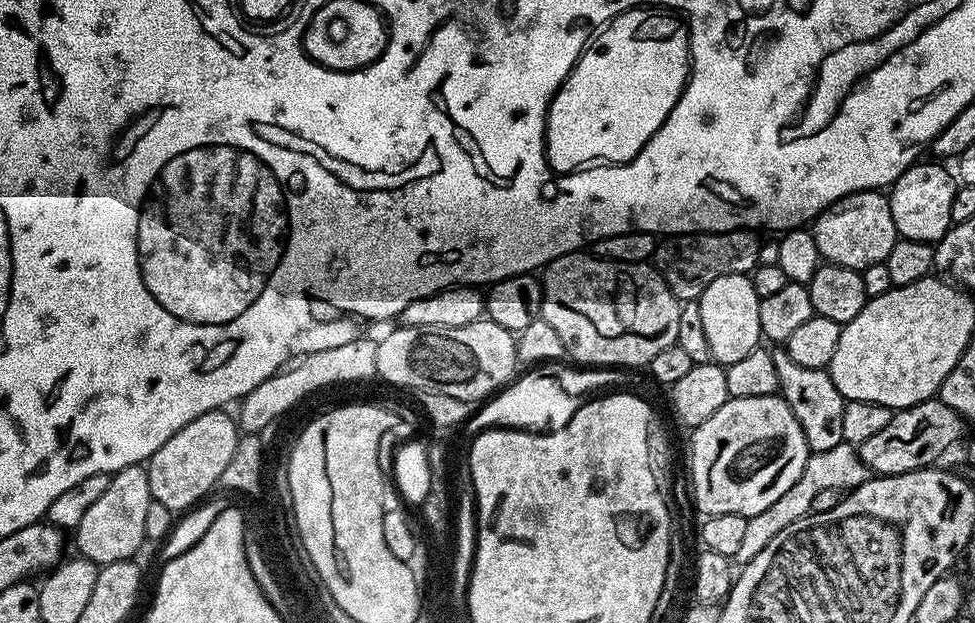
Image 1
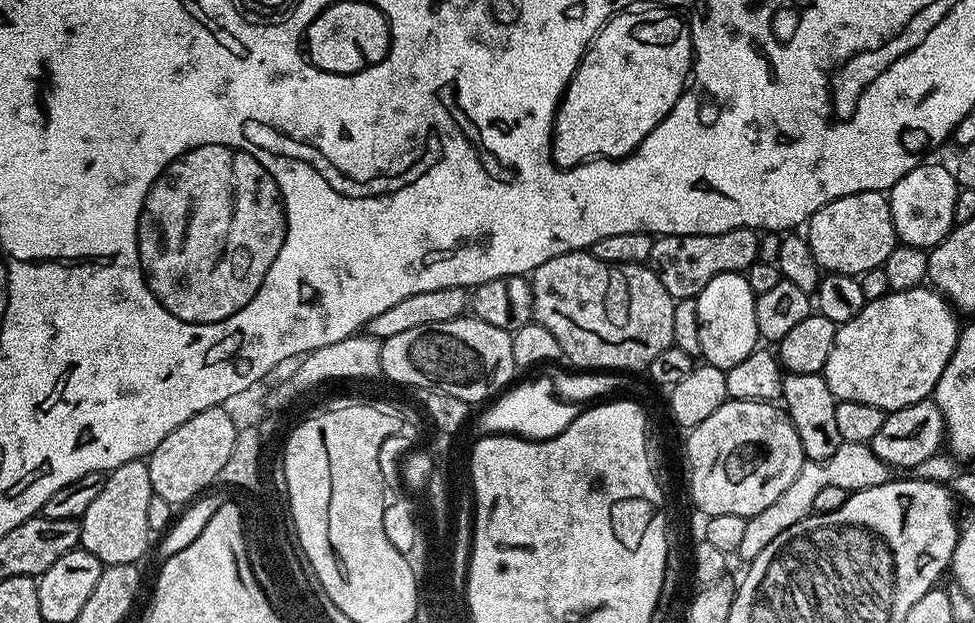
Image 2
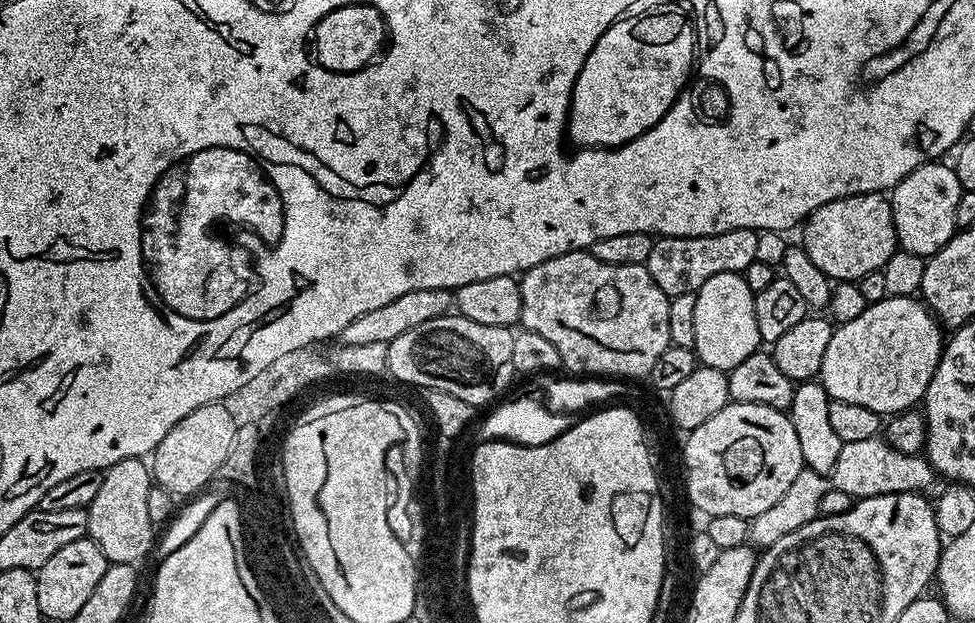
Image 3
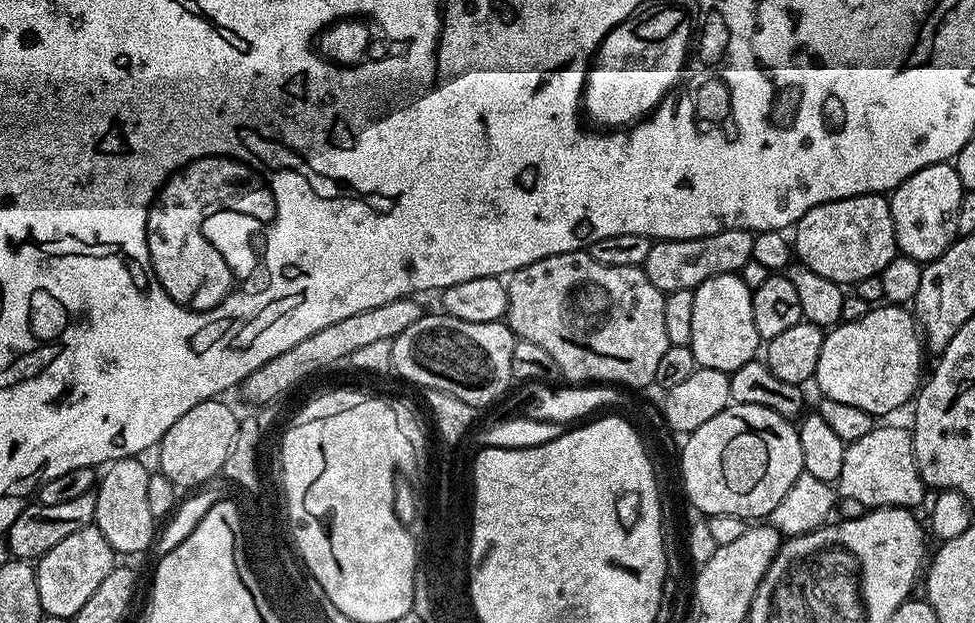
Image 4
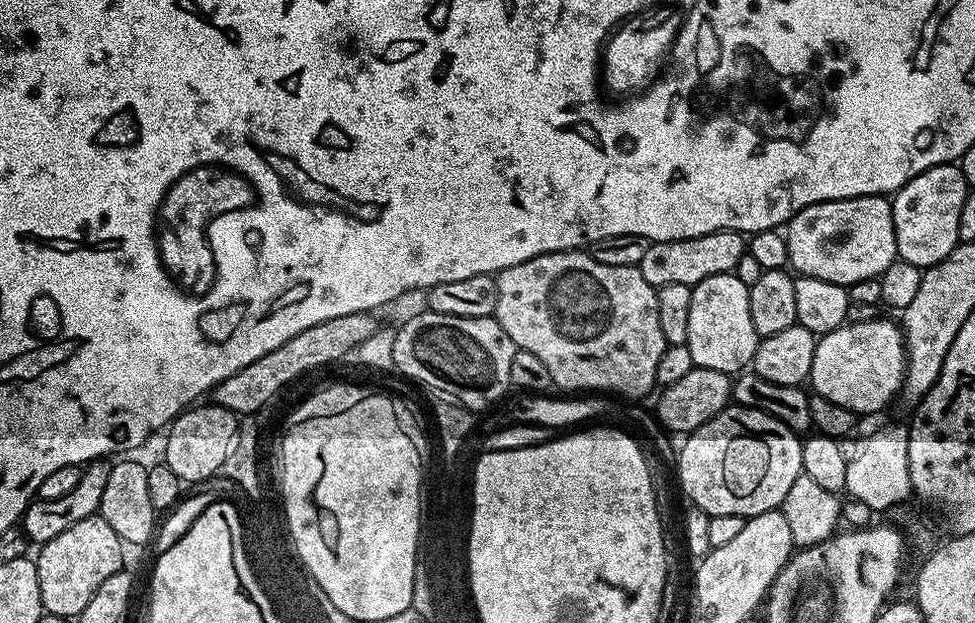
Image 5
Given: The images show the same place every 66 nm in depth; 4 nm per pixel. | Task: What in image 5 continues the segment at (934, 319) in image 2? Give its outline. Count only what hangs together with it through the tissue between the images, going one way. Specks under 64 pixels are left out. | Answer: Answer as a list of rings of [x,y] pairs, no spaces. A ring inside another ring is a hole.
[[[877,318],[872,321],[845,322],[838,330],[819,337],[814,350],[814,362],[810,384],[813,384],[815,395],[826,398],[830,402],[838,402],[838,406],[846,406],[846,410],[857,414],[863,412],[880,412],[892,399],[901,395],[904,387],[904,334],[899,323]]]

